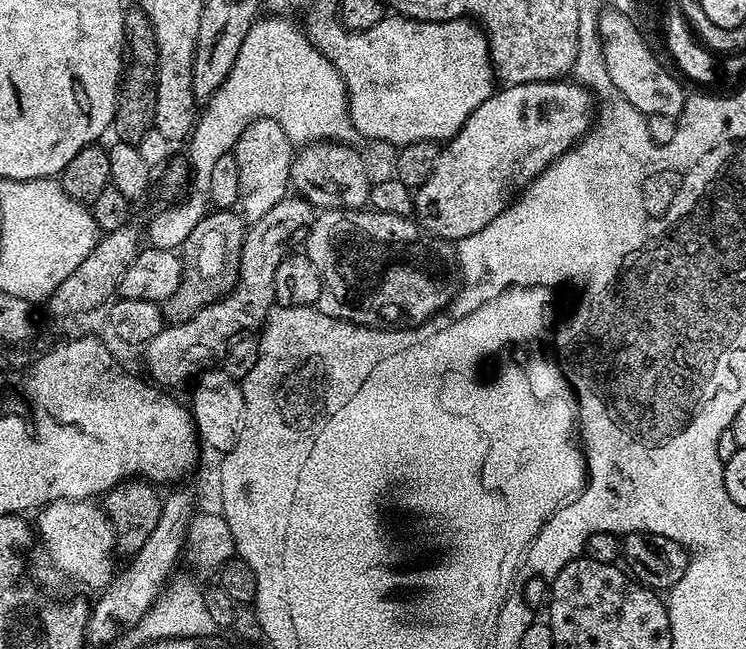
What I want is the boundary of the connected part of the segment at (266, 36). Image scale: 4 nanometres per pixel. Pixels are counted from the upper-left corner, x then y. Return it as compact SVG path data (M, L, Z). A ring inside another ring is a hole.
M272 14L257 19L243 39L242 47L234 60L230 74L222 86L205 103L199 113L194 129L189 137L188 166L190 169L190 188L193 191L184 203L160 212L146 228L146 240L153 248L162 250L178 250L190 238L190 230L198 226L198 222L207 215L210 208L208 190L210 188L211 168L218 159L229 155L235 149L236 142L242 136L250 123L270 118L282 127L286 136L290 137L294 146L304 146L317 141L336 141L338 143L353 143L358 133L352 124L348 112L348 92L345 82L337 68L308 40L307 33L291 17L282 14Z

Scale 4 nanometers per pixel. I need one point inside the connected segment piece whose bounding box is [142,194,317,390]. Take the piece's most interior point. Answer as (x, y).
(180, 352)

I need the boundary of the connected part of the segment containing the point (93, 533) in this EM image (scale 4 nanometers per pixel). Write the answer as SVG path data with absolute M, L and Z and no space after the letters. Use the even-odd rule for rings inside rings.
M56 500L47 505L39 513L40 528L38 524L38 540L44 543L44 576L54 583L77 584L80 588L96 588L103 590L108 587L114 577L112 570L112 551L117 551L118 537L112 530L112 522L107 511L100 508L99 503L92 500Z

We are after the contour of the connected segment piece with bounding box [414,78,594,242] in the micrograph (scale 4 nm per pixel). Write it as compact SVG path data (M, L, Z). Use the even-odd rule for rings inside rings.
M567 79L547 80L546 82L530 82L529 84L509 84L501 87L499 90L493 91L490 98L486 98L486 102L482 102L482 106L478 106L478 110L474 110L474 114L470 114L470 118L462 126L462 130L458 135L452 137L439 149L439 156L434 162L433 172L429 174L424 182L415 189L415 209L414 216L421 228L433 238L439 238L441 241L455 242L466 238L470 234L478 234L478 230L482 230L482 226L490 226L490 222L494 222L494 218L498 218L498 214L502 214L502 210L506 210L513 199L520 195L536 175L542 170L546 170L546 166L553 164L562 153L568 151L576 141L581 140L583 136L587 136L588 129L594 119L594 100L587 88L575 83L569 82Z

